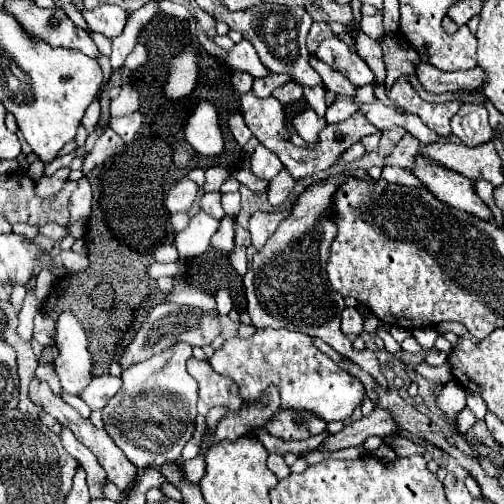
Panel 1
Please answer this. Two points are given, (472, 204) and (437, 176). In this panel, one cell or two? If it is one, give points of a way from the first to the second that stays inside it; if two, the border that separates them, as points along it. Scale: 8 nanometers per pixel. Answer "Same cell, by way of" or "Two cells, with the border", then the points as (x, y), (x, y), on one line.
Same cell, by way of (452, 189)

